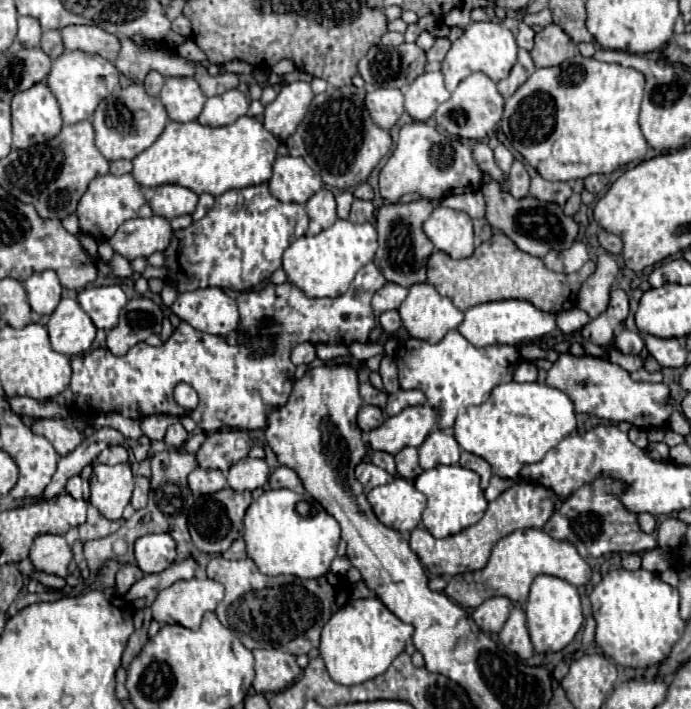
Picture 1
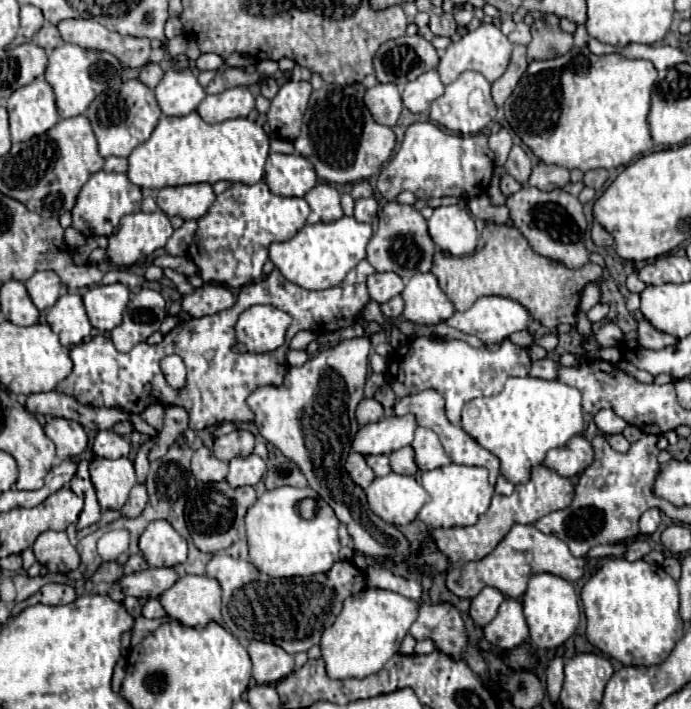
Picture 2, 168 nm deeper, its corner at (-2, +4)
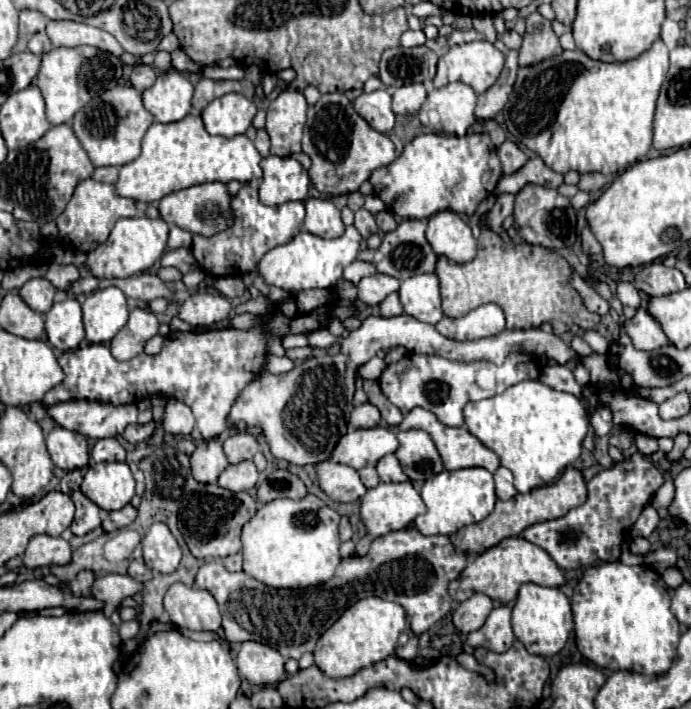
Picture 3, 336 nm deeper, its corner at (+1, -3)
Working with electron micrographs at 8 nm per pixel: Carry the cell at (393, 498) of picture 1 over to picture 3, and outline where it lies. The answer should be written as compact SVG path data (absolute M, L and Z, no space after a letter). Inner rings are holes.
M380 482L376 488L370 488L362 498L362 510L360 510L360 516L362 516L362 522L368 530L368 536L364 536L356 544L356 554L364 556L374 538L410 526L416 516L424 514L424 510L426 510L426 506L410 482L388 482L388 484Z

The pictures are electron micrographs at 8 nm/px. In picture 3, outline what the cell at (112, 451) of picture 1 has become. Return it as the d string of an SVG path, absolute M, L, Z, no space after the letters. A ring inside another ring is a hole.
M104 438L104 440L96 440L90 456L94 462L124 462L126 450L116 438Z

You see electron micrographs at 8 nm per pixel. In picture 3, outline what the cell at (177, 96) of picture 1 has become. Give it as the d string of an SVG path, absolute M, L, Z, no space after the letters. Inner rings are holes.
M176 70L160 74L148 90L144 90L144 108L156 118L156 122L178 122L192 112L192 82Z

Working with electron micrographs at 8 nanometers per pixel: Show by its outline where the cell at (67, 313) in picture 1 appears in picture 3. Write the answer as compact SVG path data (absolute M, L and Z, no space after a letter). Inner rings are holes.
M66 298L64 302L56 302L46 314L46 336L48 342L60 350L74 350L84 340L82 326L82 310L76 298Z

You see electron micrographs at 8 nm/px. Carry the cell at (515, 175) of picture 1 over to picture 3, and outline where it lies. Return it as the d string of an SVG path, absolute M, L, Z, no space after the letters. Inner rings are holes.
M506 140L500 148L498 148L498 158L502 164L502 172L504 174L514 174L516 170L520 170L524 166L524 162L528 160L526 154L510 140Z

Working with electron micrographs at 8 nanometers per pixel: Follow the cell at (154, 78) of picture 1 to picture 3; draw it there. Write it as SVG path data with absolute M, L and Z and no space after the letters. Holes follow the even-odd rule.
M138 64L138 66L134 66L134 70L132 70L130 82L132 82L132 86L134 86L138 92L144 92L144 90L148 90L148 86L152 86L152 82L156 82L156 72L154 72L152 66Z

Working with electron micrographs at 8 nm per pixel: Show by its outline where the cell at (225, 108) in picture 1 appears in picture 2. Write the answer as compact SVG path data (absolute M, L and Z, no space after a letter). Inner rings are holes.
M233 87L217 95L207 95L197 107L197 113L207 123L221 123L227 119L247 117L255 107L255 97L247 87Z

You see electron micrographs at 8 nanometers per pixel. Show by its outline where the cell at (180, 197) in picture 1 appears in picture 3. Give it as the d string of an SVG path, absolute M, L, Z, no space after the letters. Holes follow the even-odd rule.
M220 182L198 184L198 186L190 186L190 188L172 192L158 202L158 210L160 210L160 218L164 222L176 224L182 230L188 230L192 234L202 234L202 236L212 236L216 232L226 230L232 224L230 194L226 192L226 186Z

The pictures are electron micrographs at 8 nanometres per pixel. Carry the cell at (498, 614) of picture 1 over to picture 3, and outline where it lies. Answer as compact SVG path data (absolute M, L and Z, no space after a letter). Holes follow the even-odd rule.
M474 594L466 602L458 604L458 608L452 614L452 622L460 632L470 634L472 630L478 630L486 622L492 608L494 604L486 594Z

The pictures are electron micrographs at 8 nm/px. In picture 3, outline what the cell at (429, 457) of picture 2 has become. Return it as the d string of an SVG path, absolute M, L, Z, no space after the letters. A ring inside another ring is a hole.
M398 432L398 440L400 448L396 450L396 456L410 480L426 480L444 470L440 454L428 432Z

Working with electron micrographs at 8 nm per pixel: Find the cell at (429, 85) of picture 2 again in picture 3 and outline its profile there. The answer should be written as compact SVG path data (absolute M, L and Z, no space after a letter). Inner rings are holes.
M424 84L402 86L392 96L392 110L394 110L394 114L418 114L426 96L428 96L428 92L426 92Z

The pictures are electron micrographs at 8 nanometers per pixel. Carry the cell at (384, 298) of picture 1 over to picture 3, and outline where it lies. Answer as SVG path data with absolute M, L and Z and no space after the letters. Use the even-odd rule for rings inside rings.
M372 274L358 284L358 300L364 304L380 304L388 294L398 292L400 280L386 274Z

